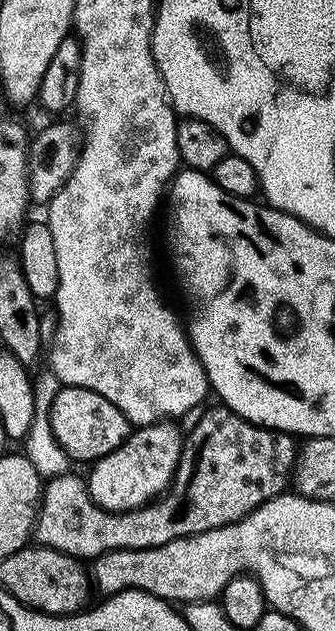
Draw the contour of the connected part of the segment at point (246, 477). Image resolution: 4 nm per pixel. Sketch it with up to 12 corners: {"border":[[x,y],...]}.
{"border":[[221,404],[169,490],[105,510],[42,492],[37,545],[93,560],[232,524],[283,493],[299,447]]}

